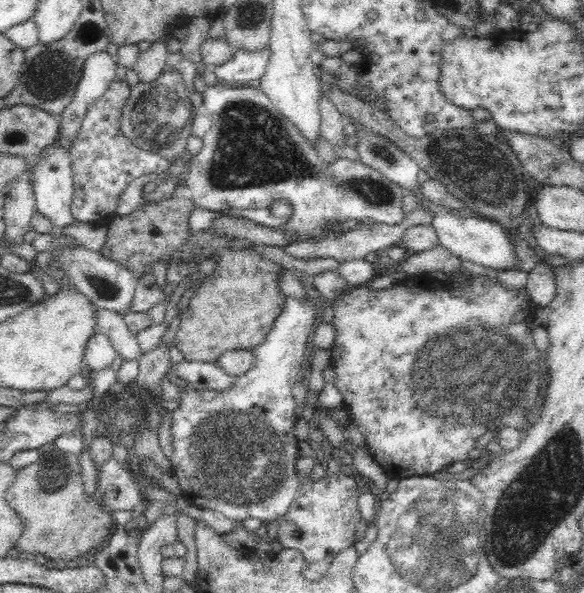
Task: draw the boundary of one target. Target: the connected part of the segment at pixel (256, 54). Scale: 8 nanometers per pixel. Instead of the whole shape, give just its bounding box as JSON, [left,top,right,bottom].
[213,43,269,87]

